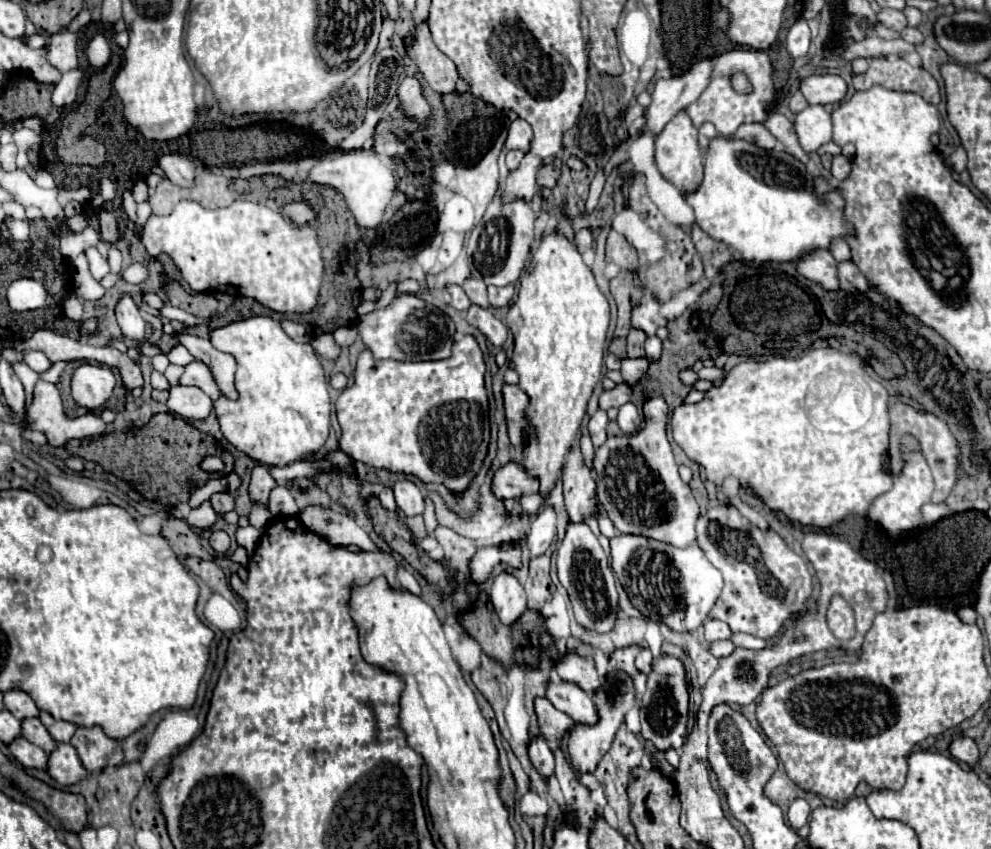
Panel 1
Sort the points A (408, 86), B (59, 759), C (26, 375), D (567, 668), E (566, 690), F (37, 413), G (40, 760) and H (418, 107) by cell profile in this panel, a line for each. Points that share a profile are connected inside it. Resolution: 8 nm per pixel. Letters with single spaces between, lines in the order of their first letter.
A H
B
C
D
E
F
G

